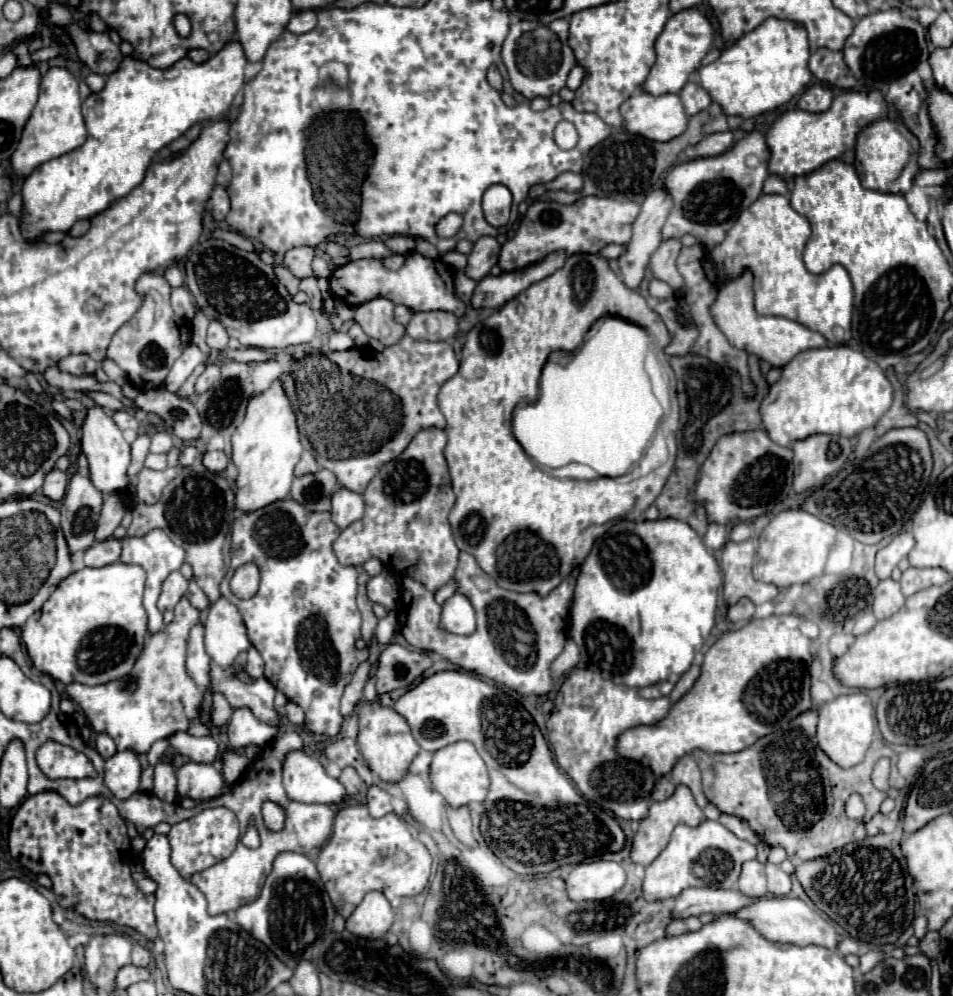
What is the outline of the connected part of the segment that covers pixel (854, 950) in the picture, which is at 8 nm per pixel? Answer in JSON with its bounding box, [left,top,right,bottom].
[836,938,858,956]

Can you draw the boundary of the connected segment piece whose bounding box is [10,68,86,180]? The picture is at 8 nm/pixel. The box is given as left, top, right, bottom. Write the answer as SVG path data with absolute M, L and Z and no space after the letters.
M50 68L48 74L42 78L40 84L40 98L34 106L32 116L28 118L22 138L18 142L16 152L10 158L10 168L14 172L16 180L24 180L36 170L40 164L58 158L66 152L72 152L80 148L86 140L86 126L80 112L80 94L78 94L78 82L76 78L64 70L64 68Z

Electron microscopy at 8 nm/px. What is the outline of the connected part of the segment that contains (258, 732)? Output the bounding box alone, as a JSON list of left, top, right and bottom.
[228,708,278,750]

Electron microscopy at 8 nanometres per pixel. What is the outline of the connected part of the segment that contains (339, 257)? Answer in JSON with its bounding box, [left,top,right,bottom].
[326,242,348,266]

